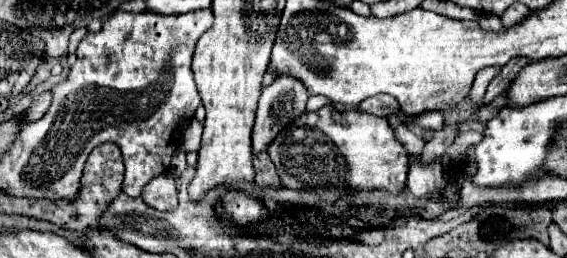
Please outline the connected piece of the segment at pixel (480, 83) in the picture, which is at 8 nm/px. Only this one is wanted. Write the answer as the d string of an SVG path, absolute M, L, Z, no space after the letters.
M497 66L497 73L493 73L493 67L486 67L480 70L474 79L468 98L472 100L472 104L476 108L480 108L484 104L484 96L490 81L501 72L502 67Z

